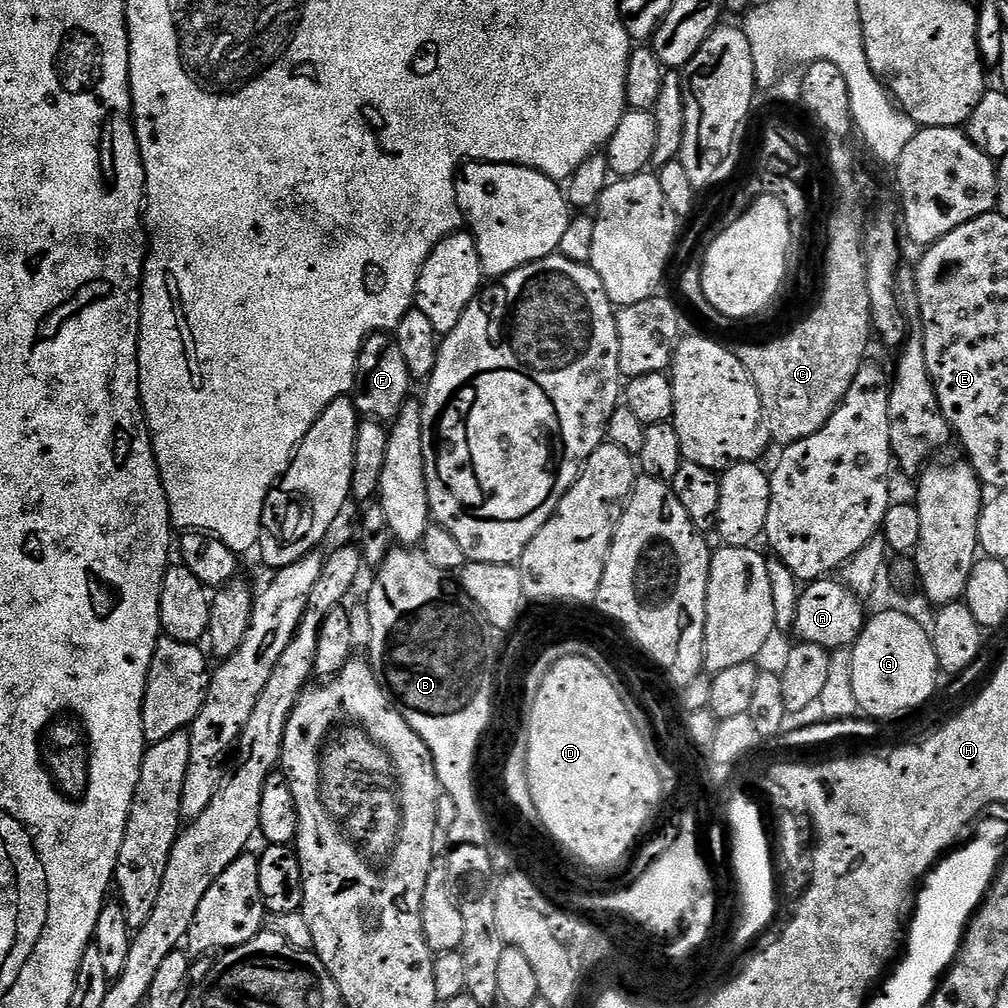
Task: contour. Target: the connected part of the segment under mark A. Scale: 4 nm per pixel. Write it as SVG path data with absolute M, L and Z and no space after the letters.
M825 578L811 581L799 593L799 598L794 632L800 635L801 641L816 643L829 650L851 649L866 623L866 604L861 597L839 579Z

